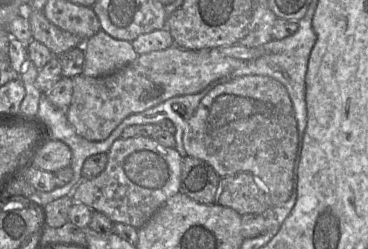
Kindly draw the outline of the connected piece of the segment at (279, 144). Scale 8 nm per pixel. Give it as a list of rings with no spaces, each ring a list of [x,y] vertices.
[[[239,76],[212,88],[188,120],[182,142],[187,156],[208,163],[221,178],[251,173],[267,189],[272,206],[282,206],[292,196],[299,163],[298,124],[287,89],[269,76]]]

